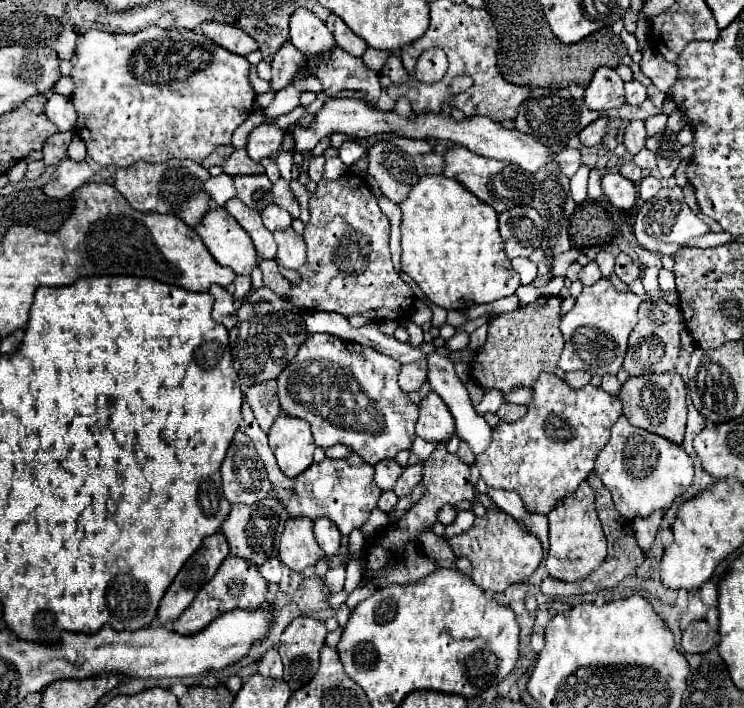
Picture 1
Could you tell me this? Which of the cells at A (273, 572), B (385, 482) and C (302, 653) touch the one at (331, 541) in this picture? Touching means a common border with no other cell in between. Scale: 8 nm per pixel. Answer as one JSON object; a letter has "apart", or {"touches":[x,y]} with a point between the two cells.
{"A":"apart","B":"apart","C":"apart"}

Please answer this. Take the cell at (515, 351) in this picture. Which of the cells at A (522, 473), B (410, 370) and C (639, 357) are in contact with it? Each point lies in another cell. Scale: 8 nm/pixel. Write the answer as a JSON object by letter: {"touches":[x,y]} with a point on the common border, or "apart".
{"A":{"touches":[539,376]},"B":"apart","C":"apart"}

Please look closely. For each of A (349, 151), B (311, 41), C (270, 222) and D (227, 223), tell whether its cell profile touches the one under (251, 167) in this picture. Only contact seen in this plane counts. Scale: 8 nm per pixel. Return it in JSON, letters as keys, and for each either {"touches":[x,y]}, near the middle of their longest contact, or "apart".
{"A":"apart","B":"apart","C":"apart","D":"apart"}

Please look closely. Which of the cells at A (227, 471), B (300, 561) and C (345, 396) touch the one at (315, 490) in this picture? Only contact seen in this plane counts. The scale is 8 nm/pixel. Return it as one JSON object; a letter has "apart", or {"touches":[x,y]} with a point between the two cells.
{"A":{"touches":[260,459]},"B":{"touches":[303,516]},"C":{"touches":[363,458]}}

